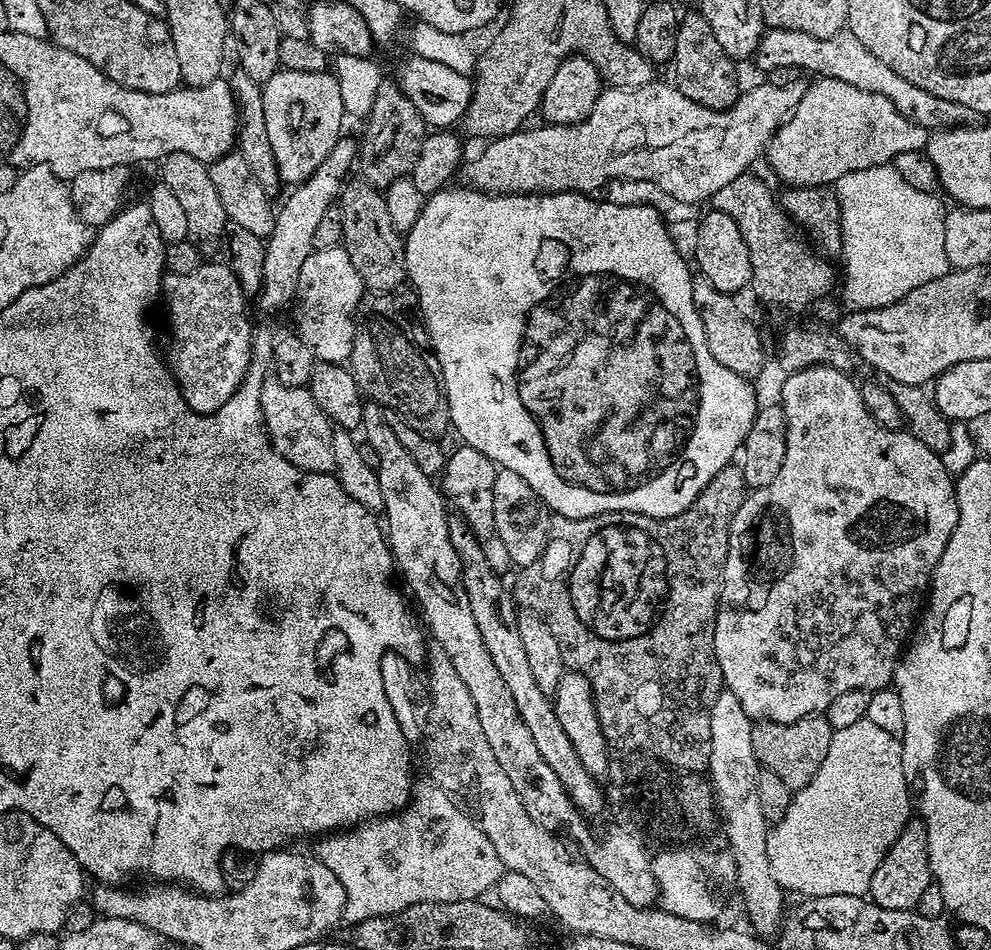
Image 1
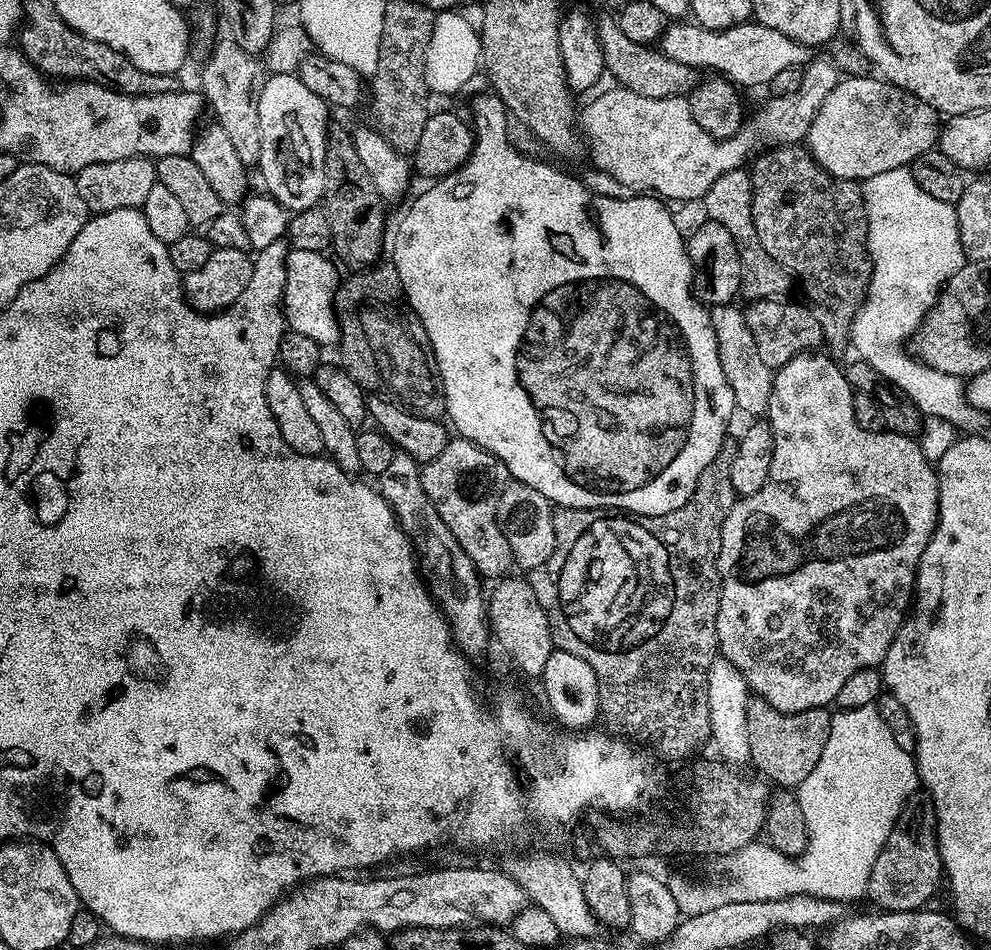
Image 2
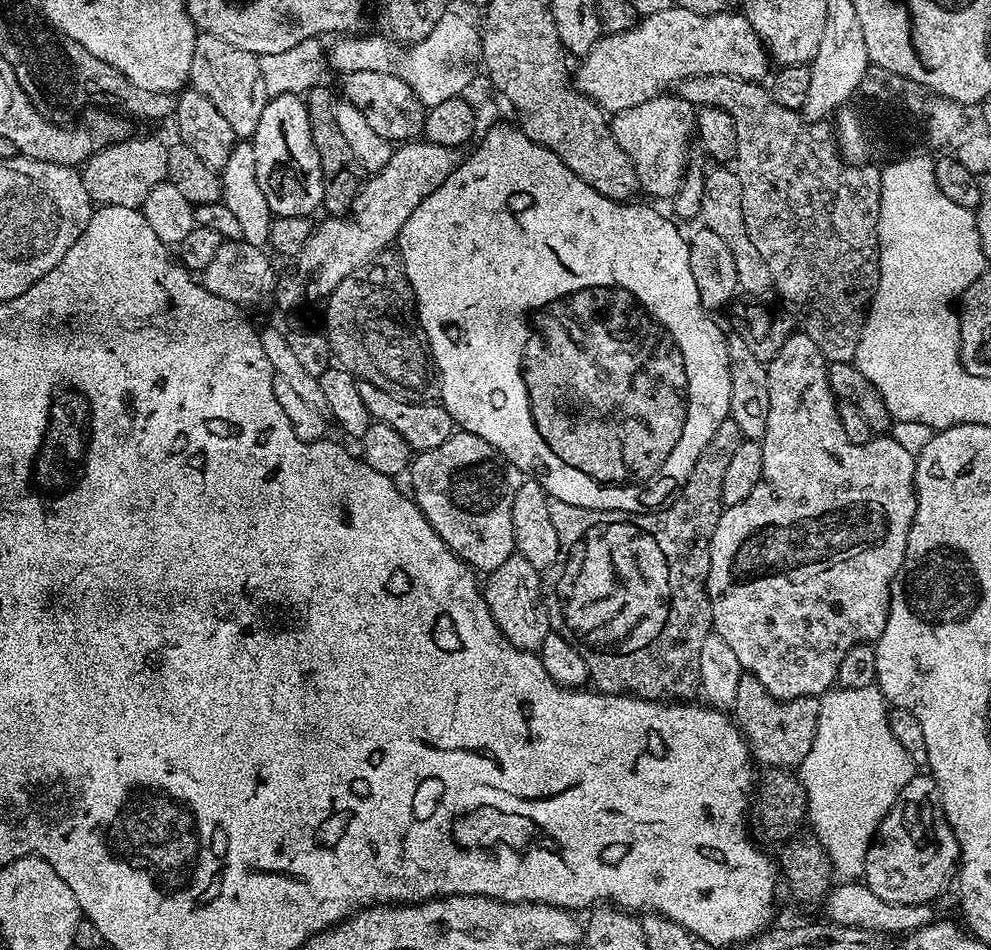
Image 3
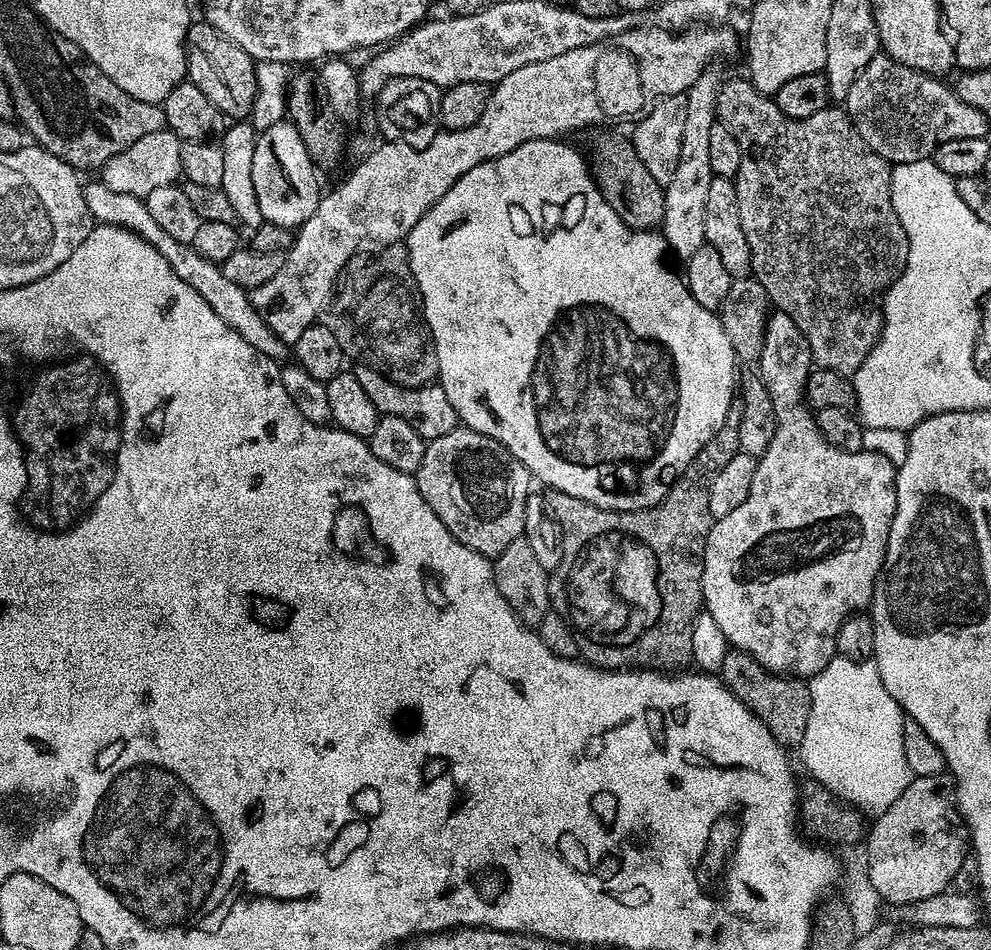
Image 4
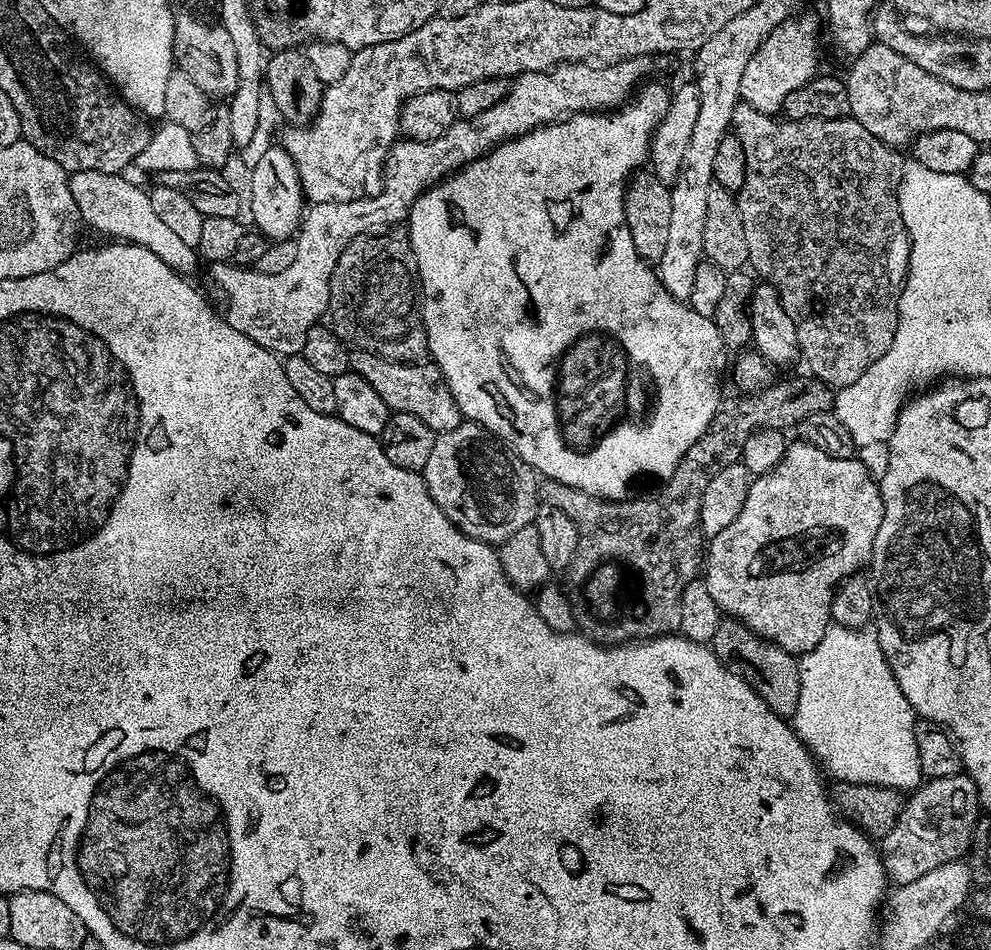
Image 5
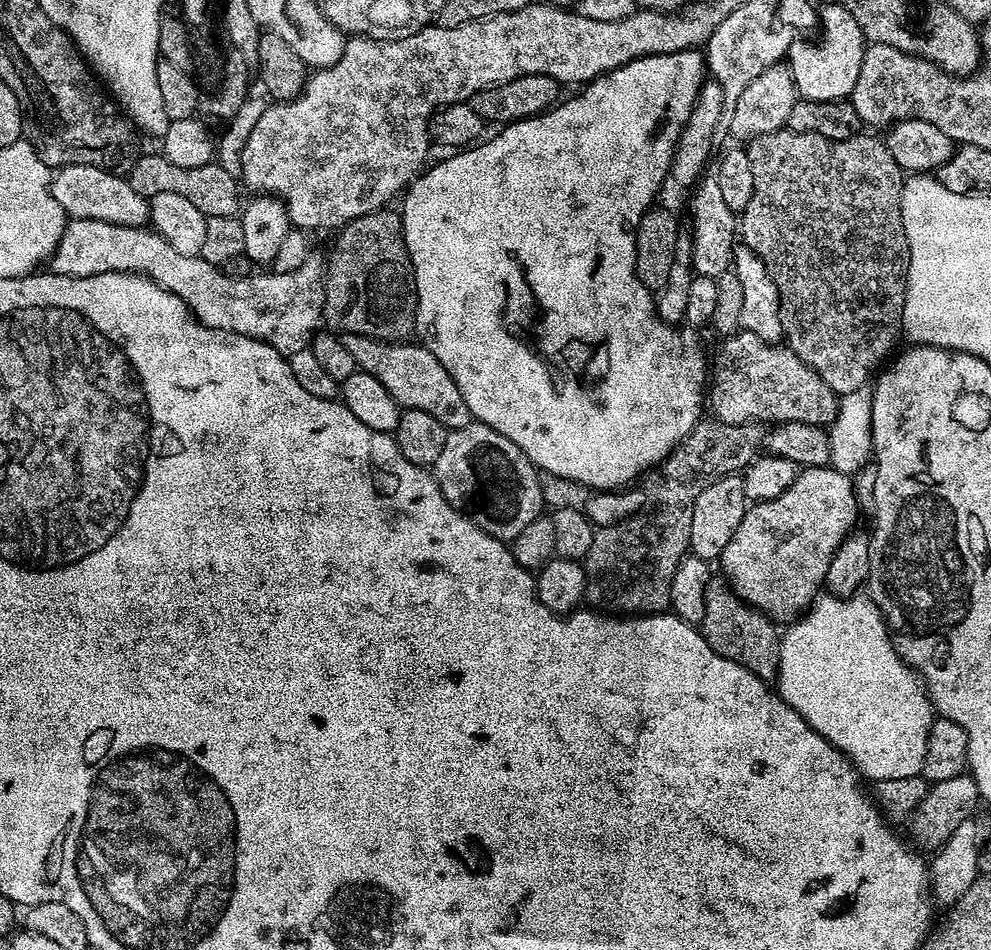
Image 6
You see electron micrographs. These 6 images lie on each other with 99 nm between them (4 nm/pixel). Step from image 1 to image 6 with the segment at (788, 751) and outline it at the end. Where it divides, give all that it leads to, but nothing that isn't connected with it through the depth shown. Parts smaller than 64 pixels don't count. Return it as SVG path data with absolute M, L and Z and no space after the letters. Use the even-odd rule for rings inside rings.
M713 578L707 585L706 614L698 628L704 633L708 645L722 654L722 658L746 666L746 670L750 670L758 678L775 681L780 674L781 629L776 629L779 627L765 612L740 600L738 594L723 579Z

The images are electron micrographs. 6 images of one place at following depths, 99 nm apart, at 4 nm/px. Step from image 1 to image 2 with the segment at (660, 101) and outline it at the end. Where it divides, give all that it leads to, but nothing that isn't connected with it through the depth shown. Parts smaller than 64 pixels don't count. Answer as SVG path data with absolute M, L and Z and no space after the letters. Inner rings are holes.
M813 59L804 68L802 86L798 86L794 94L772 96L764 112L757 114L753 124L745 123L738 134L725 140L715 140L710 134L706 134L706 130L702 130L702 126L698 126L698 122L694 122L692 105L685 97L642 98L642 94L619 86L612 86L609 92L594 97L585 108L583 105L578 116L578 127L586 141L590 156L592 152L592 160L597 164L596 168L604 175L616 179L622 186L630 188L633 193L655 194L668 202L673 202L672 200L700 202L703 201L706 190L710 190L710 186L714 186L714 182L718 182L722 174L735 168L744 168L757 150L763 148L771 150L786 144L799 145L807 137L822 102L826 102L830 90L834 90L834 86L842 79L838 64L837 68L832 60Z

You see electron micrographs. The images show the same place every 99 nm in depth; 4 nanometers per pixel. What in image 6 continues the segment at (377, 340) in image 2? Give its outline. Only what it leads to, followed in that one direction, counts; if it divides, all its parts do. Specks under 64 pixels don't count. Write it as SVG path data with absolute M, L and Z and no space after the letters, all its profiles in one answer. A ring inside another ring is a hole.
M381 210L359 216L335 233L336 245L326 256L324 269L323 323L337 334L362 334L375 340L408 342L416 332L416 286L412 279L412 260L404 241L401 213Z

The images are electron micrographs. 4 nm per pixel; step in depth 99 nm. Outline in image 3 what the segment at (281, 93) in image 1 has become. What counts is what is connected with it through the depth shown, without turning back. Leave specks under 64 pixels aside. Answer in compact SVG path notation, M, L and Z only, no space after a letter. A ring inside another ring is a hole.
M282 94L271 97L259 118L258 128L252 137L254 146L255 173L258 186L266 197L266 204L275 217L300 217L313 215L313 211L323 205L324 179L321 162L318 159L317 147L314 146L313 134L310 131L307 103L297 94Z

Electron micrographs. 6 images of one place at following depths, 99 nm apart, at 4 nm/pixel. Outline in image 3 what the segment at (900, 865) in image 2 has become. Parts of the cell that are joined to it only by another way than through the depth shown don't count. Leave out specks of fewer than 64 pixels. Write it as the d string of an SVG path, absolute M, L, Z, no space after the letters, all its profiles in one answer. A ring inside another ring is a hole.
M931 774L923 775L912 775L910 782L906 782L906 786L902 786L894 806L884 815L880 829L876 831L871 844L868 845L862 880L870 890L874 890L874 894L878 894L878 898L883 898L886 902L932 904L935 901L935 896L943 894L948 879L951 876L953 879L958 868L960 847L956 841L954 830L944 813L936 779Z

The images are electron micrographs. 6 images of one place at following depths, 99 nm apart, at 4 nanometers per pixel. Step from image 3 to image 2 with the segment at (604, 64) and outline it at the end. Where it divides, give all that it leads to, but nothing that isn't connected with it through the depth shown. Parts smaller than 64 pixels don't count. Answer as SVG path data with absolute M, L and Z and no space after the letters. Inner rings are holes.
M672 22L665 28L663 54L697 70L713 68L713 73L721 74L741 89L766 86L781 70L804 68L814 56L809 45L799 44L794 38L786 38L778 30L755 22L736 24L721 32L702 28L695 22L684 23L688 22Z

